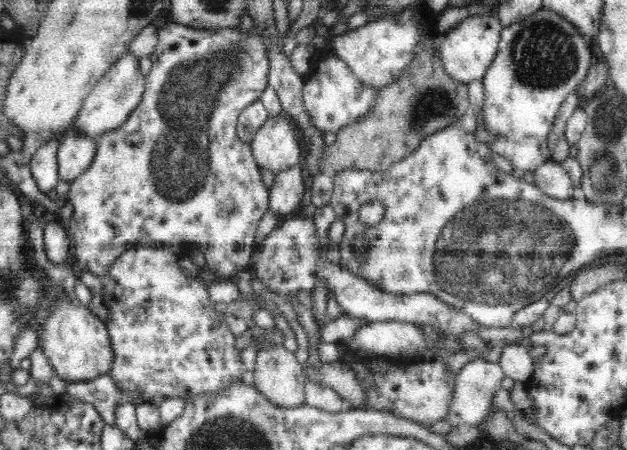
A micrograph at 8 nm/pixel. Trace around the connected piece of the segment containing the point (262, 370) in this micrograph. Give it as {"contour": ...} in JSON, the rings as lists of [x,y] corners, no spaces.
{"contour":[[[282,344],[258,349],[253,377],[253,385],[274,404],[288,408],[305,403],[304,364]]]}

